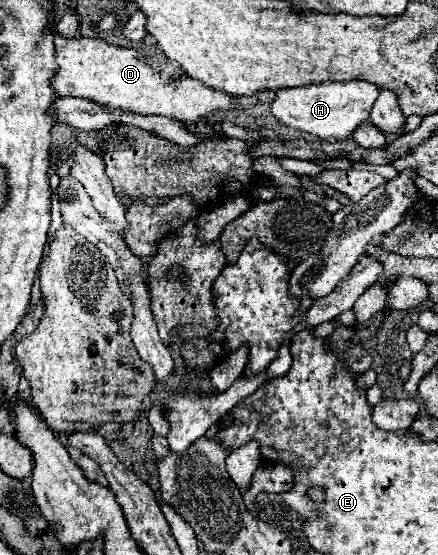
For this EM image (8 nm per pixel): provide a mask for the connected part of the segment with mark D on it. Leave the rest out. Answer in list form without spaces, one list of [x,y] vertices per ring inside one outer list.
[[[56,22],[48,26],[54,38],[56,64],[58,70],[52,76],[52,90],[56,96],[78,96],[92,100],[108,110],[124,110],[132,114],[162,114],[172,116],[186,124],[196,124],[210,112],[218,110],[240,110],[240,104],[234,96],[212,90],[190,76],[166,78],[160,70],[152,68],[150,60],[144,58],[138,50],[128,50],[112,46],[100,38],[74,36],[66,38],[56,30]]]

